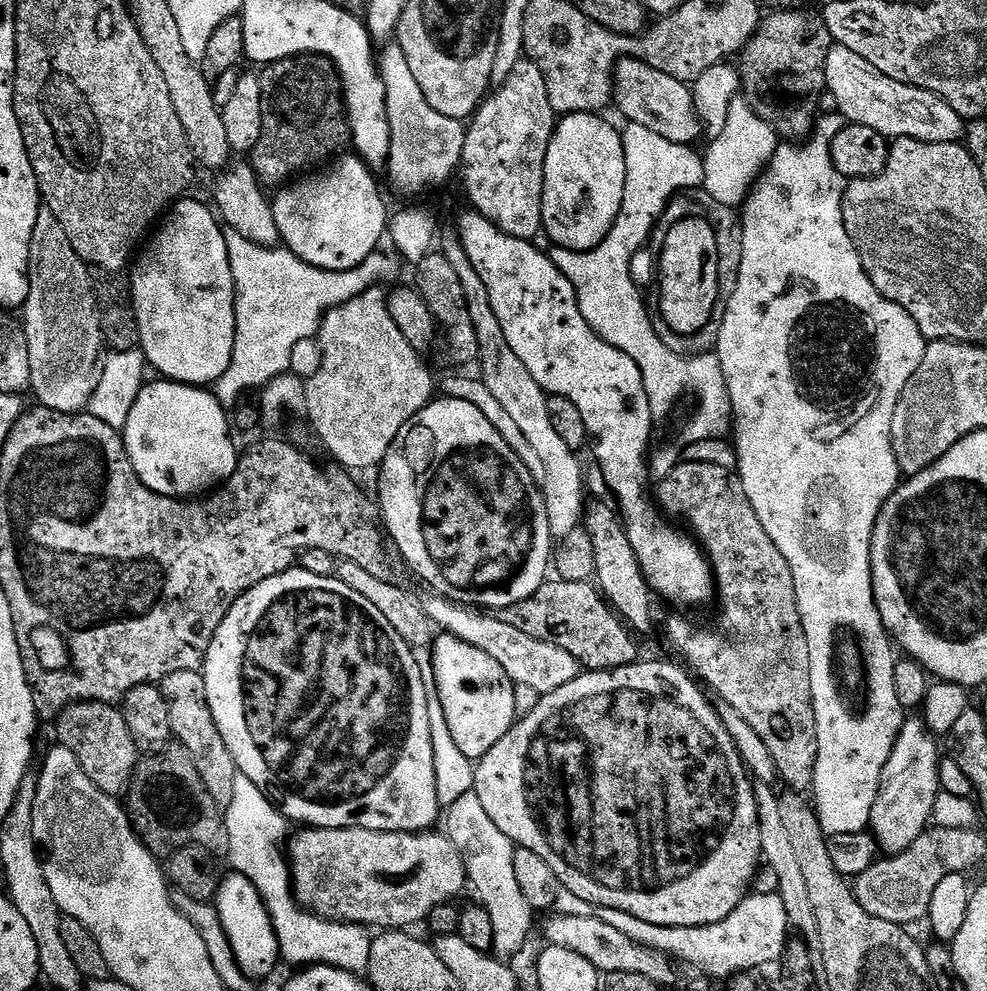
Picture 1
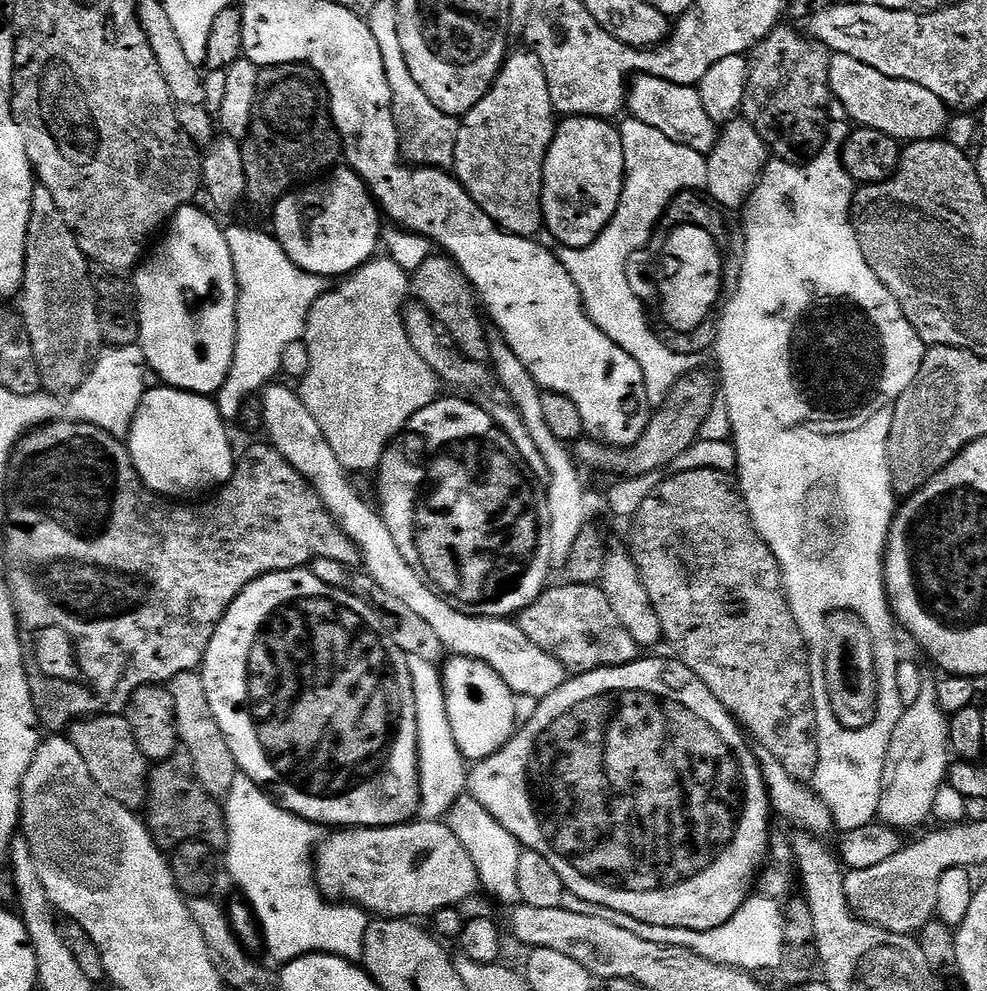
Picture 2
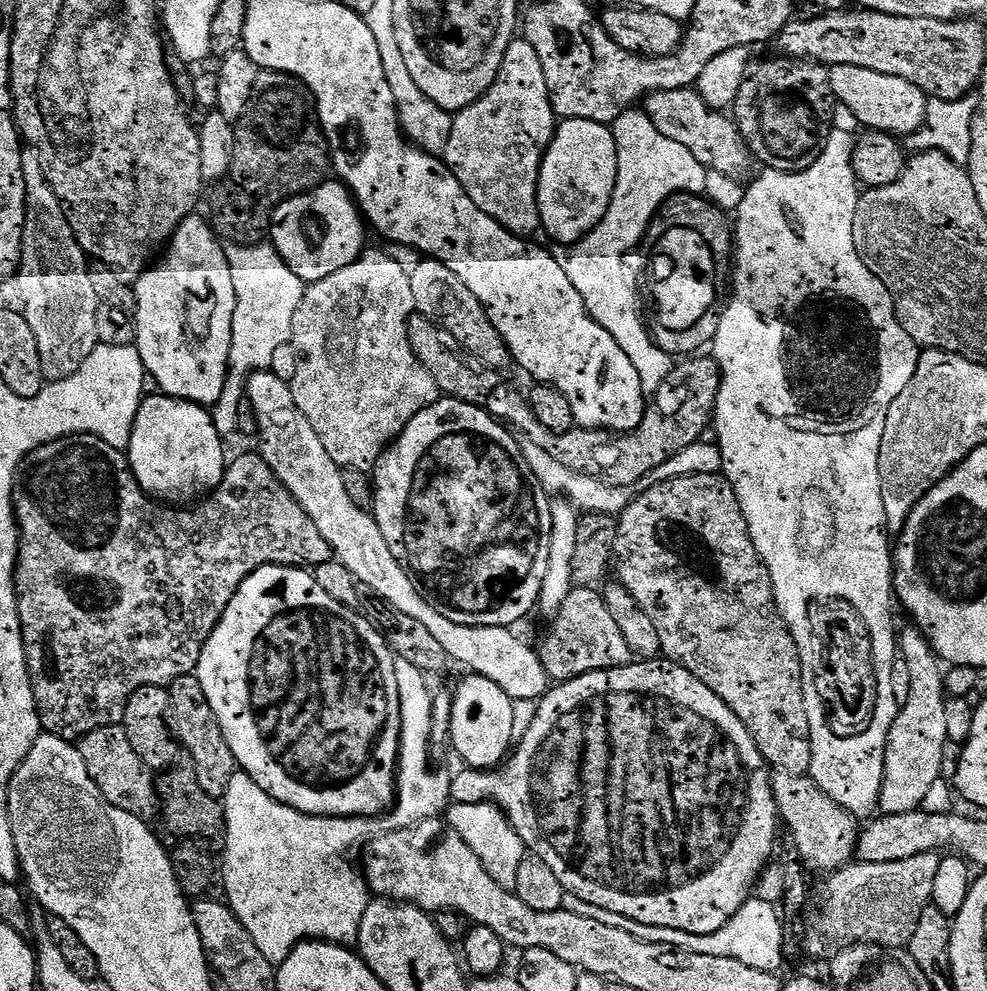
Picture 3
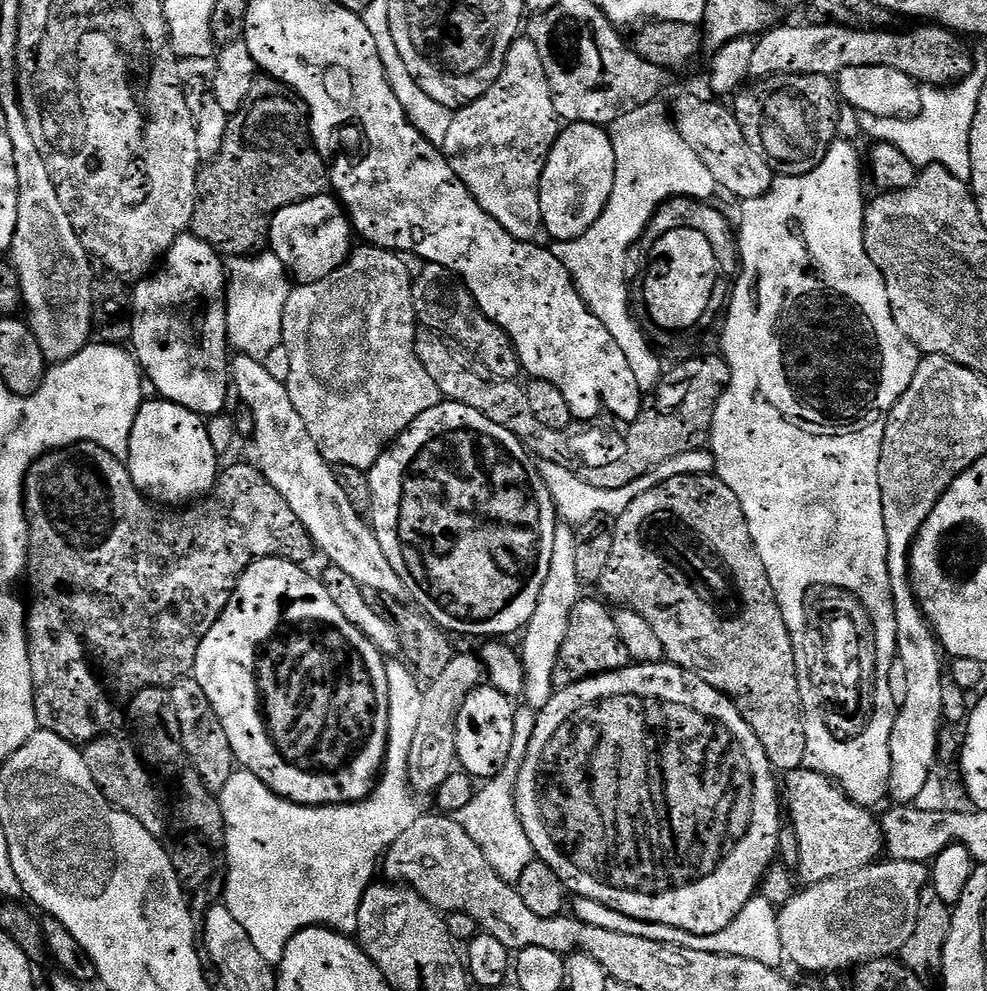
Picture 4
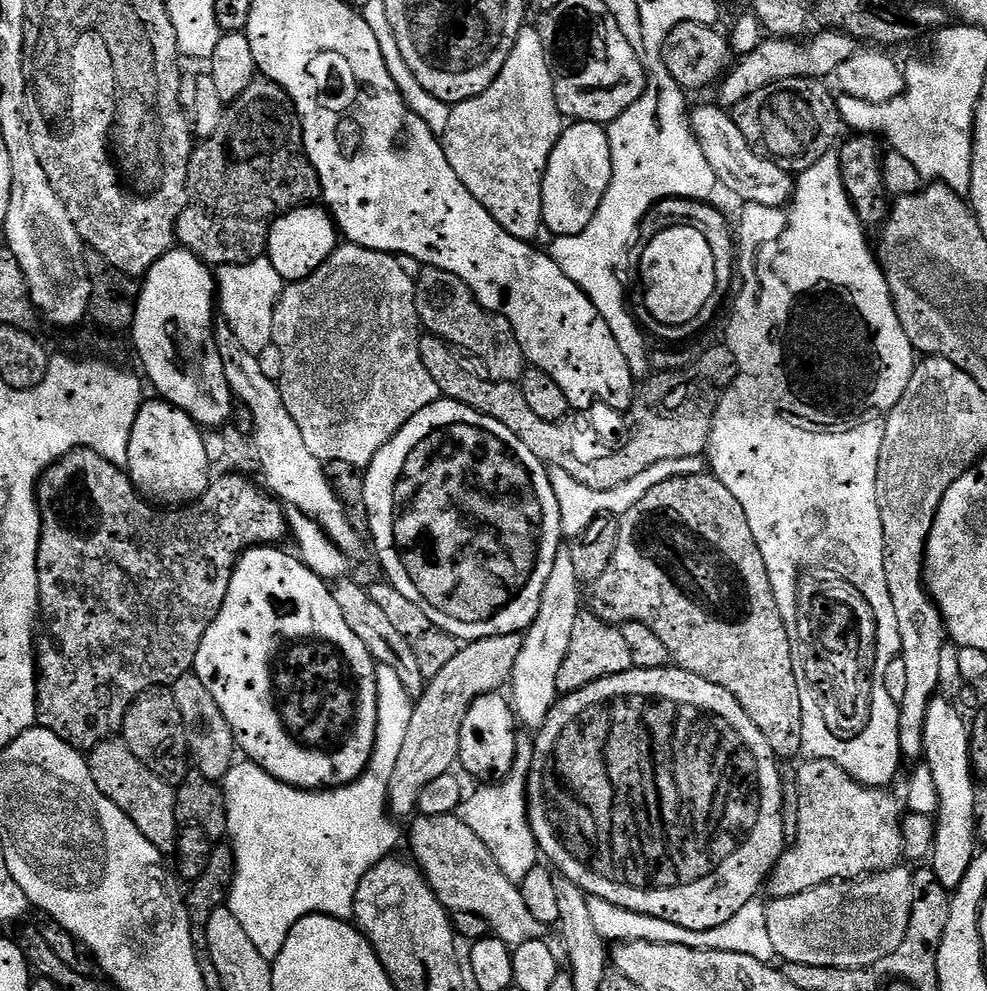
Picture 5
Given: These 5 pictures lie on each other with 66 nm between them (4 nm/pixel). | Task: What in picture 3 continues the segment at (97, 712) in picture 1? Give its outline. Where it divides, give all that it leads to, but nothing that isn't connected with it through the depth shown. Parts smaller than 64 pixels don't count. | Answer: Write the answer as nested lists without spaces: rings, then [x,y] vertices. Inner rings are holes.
[[[111,724],[80,737],[78,747],[82,754],[82,762],[86,762],[86,770],[90,770],[90,778],[94,778],[94,786],[102,790],[104,800],[118,810],[126,810],[126,814],[134,814],[134,818],[152,822],[160,816],[160,798],[158,784],[154,779],[153,769],[147,768],[134,754],[134,746],[130,746],[130,738],[126,738],[126,730],[120,724]]]

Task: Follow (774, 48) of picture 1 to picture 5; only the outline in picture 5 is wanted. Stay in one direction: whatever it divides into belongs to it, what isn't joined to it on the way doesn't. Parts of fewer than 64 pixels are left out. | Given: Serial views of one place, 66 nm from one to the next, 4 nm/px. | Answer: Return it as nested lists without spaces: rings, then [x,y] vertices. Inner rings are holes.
[[[795,76],[786,82],[774,82],[774,86],[766,86],[762,90],[758,90],[758,94],[750,94],[750,98],[746,98],[740,103],[740,107],[735,109],[734,119],[738,130],[742,130],[742,134],[746,138],[746,142],[754,149],[760,156],[766,157],[770,162],[774,162],[784,172],[799,174],[807,170],[810,166],[814,166],[814,162],[818,162],[827,152],[833,151],[841,143],[842,135],[840,131],[843,130],[844,124],[840,121],[840,108],[836,105],[836,100],[832,97],[832,92],[827,88],[825,81],[820,78],[809,78],[806,76]]]

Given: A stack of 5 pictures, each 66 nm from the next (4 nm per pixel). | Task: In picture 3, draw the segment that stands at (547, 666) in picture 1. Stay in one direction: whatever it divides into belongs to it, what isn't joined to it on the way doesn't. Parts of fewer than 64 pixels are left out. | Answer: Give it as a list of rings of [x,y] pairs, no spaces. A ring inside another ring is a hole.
[[[271,370],[254,372],[248,377],[246,385],[246,399],[254,406],[254,414],[258,414],[258,441],[260,440],[259,455],[274,470],[274,474],[290,490],[290,494],[306,510],[306,514],[318,526],[318,534],[326,538],[326,542],[332,547],[332,555],[350,570],[350,574],[367,591],[376,592],[394,610],[402,610],[402,614],[409,618],[415,618],[422,626],[429,630],[442,648],[446,651],[451,661],[456,661],[466,667],[471,673],[486,677],[497,685],[512,700],[534,700],[539,701],[550,687],[548,672],[541,662],[539,653],[530,648],[522,639],[514,636],[513,629],[504,627],[470,627],[465,624],[451,622],[442,615],[439,607],[427,595],[420,596],[421,589],[417,581],[409,576],[408,572],[390,554],[390,546],[386,546],[386,538],[382,538],[382,530],[378,526],[375,515],[371,511],[354,506],[350,494],[346,494],[346,482],[342,469],[336,465],[334,458],[326,454],[326,446],[322,446],[322,438],[314,434],[314,426],[306,422],[302,410],[294,402],[292,385],[287,380],[278,378]]]

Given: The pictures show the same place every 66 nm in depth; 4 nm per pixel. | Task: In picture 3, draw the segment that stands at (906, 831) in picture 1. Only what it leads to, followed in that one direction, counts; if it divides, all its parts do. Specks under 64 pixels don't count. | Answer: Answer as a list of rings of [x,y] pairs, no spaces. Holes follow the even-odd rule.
[[[915,626],[901,627],[898,632],[898,656],[906,662],[910,669],[910,695],[906,702],[899,705],[894,726],[890,726],[890,734],[886,742],[886,754],[884,755],[884,777],[882,778],[882,790],[880,791],[879,811],[885,816],[890,814],[902,814],[923,809],[926,793],[934,782],[942,779],[940,772],[944,768],[944,747],[949,747],[948,731],[946,730],[946,691],[944,684],[945,669],[942,661],[936,655],[936,651],[930,646],[930,642],[923,636],[920,629]]]

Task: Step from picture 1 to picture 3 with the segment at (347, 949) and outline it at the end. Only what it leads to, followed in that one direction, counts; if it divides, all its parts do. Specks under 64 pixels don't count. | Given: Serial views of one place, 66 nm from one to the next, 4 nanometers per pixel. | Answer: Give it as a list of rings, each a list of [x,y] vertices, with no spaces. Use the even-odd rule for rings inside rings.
[[[239,770],[234,774],[234,778],[230,778],[230,786],[222,801],[222,807],[226,829],[226,839],[223,841],[223,843],[225,842],[224,856],[222,852],[222,884],[224,880],[225,892],[223,895],[226,897],[228,907],[234,910],[238,922],[242,922],[242,926],[246,926],[250,938],[254,938],[254,946],[258,946],[258,950],[262,950],[266,962],[279,966],[282,962],[286,962],[289,954],[296,949],[296,945],[304,943],[305,940],[326,940],[329,944],[355,945],[362,926],[362,914],[366,914],[366,906],[370,902],[370,889],[367,881],[358,871],[357,865],[355,868],[344,855],[354,851],[356,847],[357,851],[373,835],[373,821],[363,816],[311,816],[305,812],[299,812],[278,802],[270,794],[266,794],[266,790],[262,790],[262,786],[258,786],[258,782],[254,782],[254,778],[250,778],[245,772]]]

